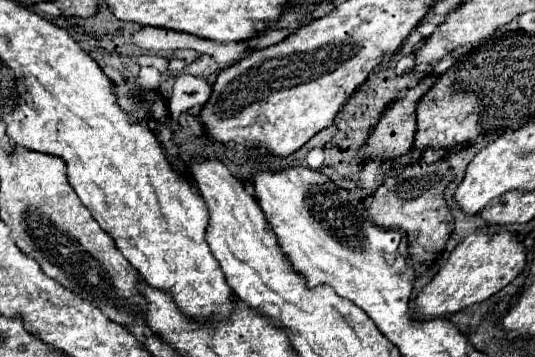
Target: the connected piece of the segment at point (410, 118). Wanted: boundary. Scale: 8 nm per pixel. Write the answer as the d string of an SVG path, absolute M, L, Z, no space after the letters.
M436 76L424 78L420 84L416 84L414 88L410 88L404 98L396 100L380 118L380 122L376 124L376 128L372 130L366 146L360 150L360 156L368 162L368 160L392 160L398 158L402 154L406 154L412 144L414 144L414 134L416 134L416 102L420 102L420 98L434 86Z

